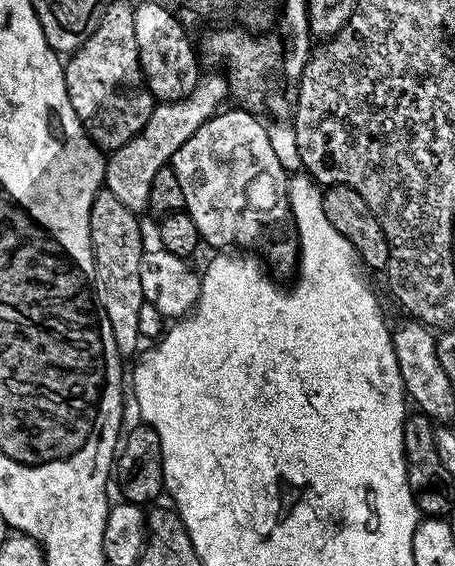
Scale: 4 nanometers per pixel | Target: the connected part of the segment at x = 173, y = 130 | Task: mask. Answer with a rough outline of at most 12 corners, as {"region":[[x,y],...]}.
{"region":[[204,74],[189,97],[156,102],[106,156],[105,187],[134,213],[153,177],[224,106]]}

